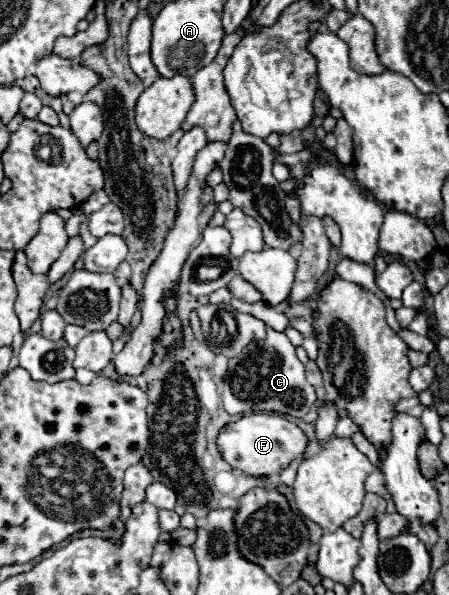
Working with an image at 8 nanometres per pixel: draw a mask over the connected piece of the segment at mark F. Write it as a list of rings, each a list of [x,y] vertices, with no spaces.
[[[249,413],[237,421],[227,423],[217,437],[217,449],[221,457],[233,467],[251,477],[279,475],[293,459],[303,459],[307,451],[305,433],[279,413]]]

